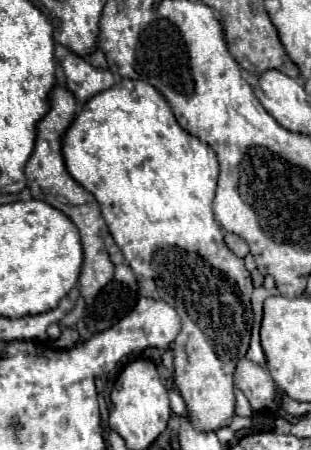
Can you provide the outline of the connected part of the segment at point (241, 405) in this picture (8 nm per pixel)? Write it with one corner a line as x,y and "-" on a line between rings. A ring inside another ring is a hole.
235,390
235,398
237,398
235,414
239,414
239,416
251,416
251,414
253,414
253,408
251,408
249,400
243,396
243,392
241,392
241,390

